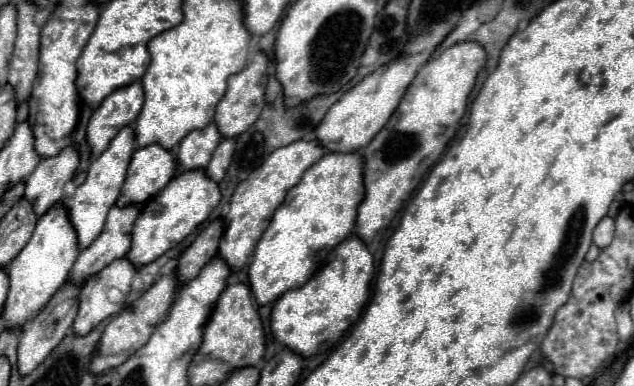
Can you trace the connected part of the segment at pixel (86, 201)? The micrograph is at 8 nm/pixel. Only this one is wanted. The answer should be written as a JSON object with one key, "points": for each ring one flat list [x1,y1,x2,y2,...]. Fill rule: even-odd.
{"points":[[124,127,112,139,108,149,98,159,94,159,90,163,88,177,86,177,86,181,82,185,76,187,76,193,62,201,62,205,68,211,68,219,70,219,72,227,74,227,74,231,76,231,80,249,86,249,100,235,100,231,104,227,104,221,106,221,106,215,108,215,110,207,116,203,116,199,120,195,120,189,124,185,126,169,128,169,132,153,134,153,134,131,132,131,132,127]]}

